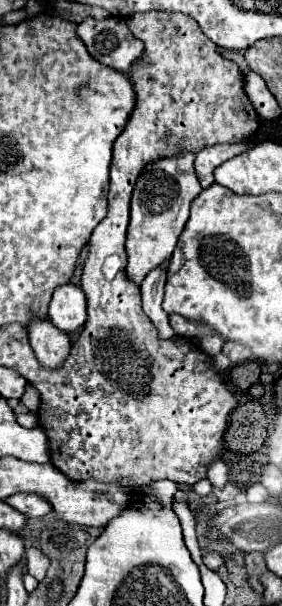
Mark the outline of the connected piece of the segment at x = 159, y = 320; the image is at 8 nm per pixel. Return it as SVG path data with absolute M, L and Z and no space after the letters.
M154 269L142 281L140 293L142 293L142 309L150 317L154 327L158 329L160 339L170 339L170 337L174 337L174 331L168 325L168 313L162 309L164 283L166 283L166 271Z

